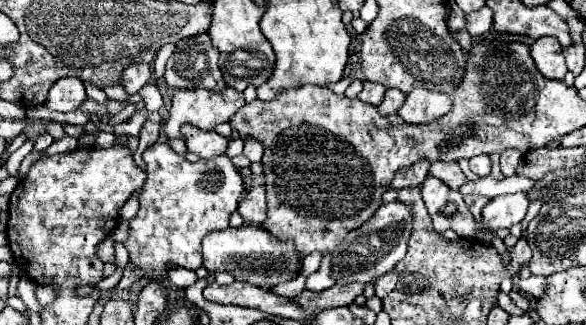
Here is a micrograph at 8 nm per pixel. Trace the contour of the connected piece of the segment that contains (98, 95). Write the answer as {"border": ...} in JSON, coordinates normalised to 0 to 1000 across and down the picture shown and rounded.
{"border":[[[143,249],[143,268],[147,268],[147,292],[150,298],[157,298],[160,311],[167,311],[167,317],[174,317],[174,323],[181,323],[181,286],[167,268],[167,262],[160,262],[160,255],[150,255],[150,249]]]}

